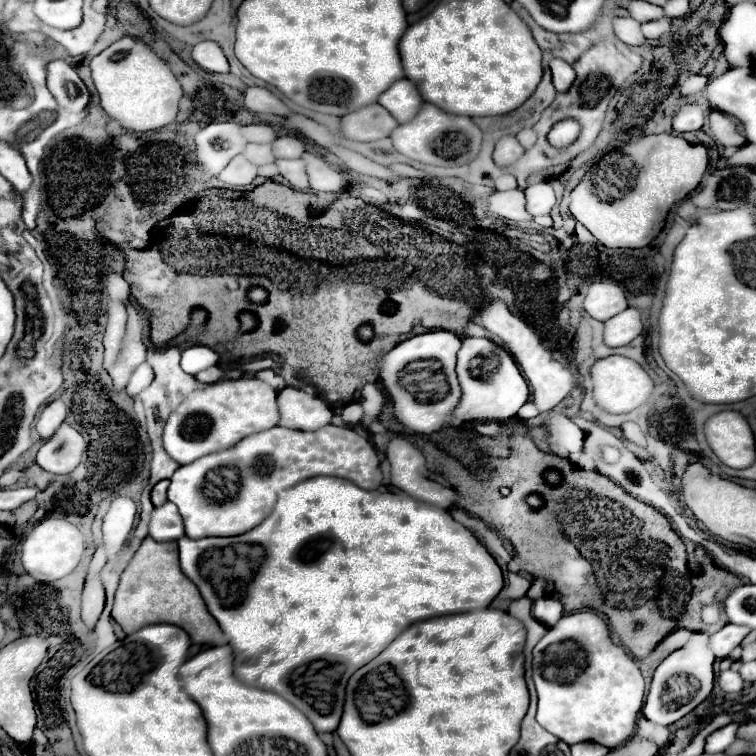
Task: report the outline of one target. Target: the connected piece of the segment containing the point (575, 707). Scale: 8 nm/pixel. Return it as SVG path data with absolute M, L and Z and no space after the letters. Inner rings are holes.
M593 610L567 614L555 626L551 626L533 648L533 682L539 696L537 722L565 744L597 742L611 750L625 744L633 736L645 696L643 676L637 660L621 646L613 644L607 622L601 618L601 614ZM563 640L575 640L587 652L587 668L577 676L573 684L545 680L539 672L539 660L543 650L549 644Z

